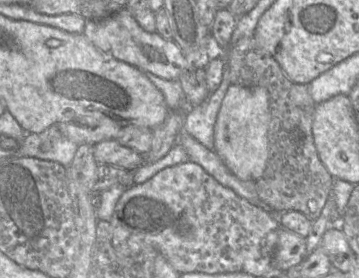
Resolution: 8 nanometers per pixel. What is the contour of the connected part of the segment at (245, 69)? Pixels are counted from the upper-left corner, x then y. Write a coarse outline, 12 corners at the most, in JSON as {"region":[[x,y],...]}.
{"region":[[254,37],[223,53],[231,85],[270,101],[269,156],[256,181],[272,213],[320,216],[321,162],[309,84],[292,82]]}

